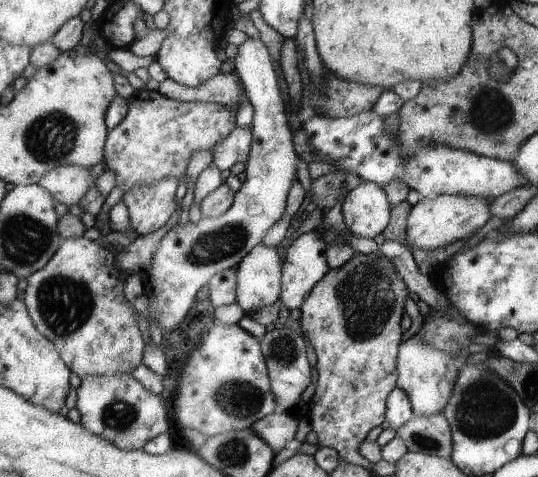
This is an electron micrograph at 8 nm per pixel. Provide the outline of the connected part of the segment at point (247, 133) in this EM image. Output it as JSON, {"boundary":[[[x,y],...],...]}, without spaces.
{"boundary":[[[252,126],[236,127],[228,138],[220,140],[212,150],[212,164],[224,172],[236,162],[246,162],[251,152]]]}

